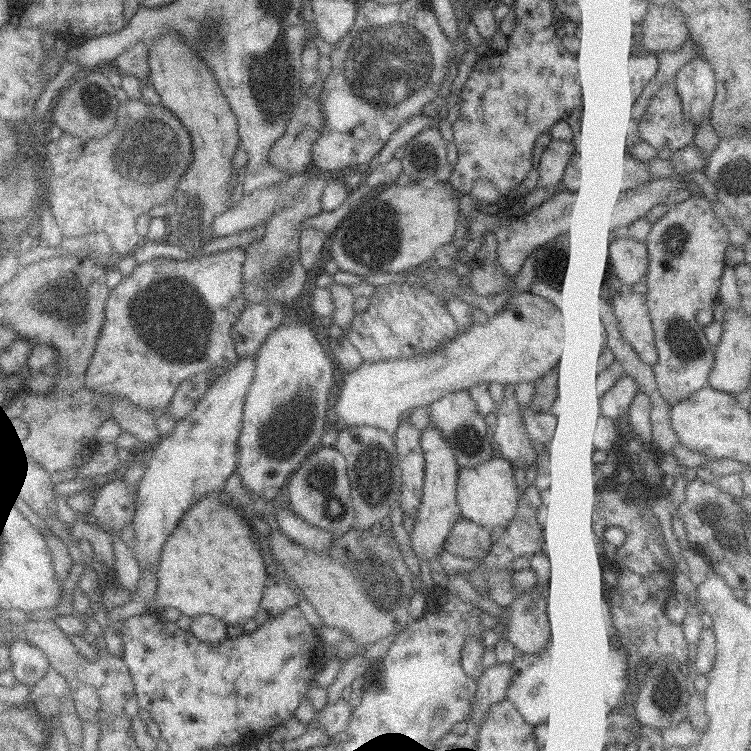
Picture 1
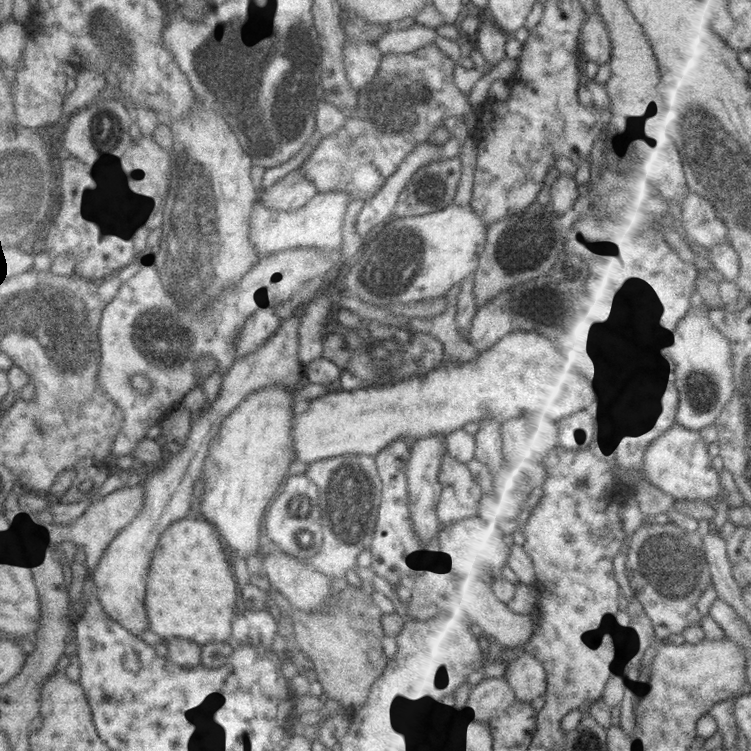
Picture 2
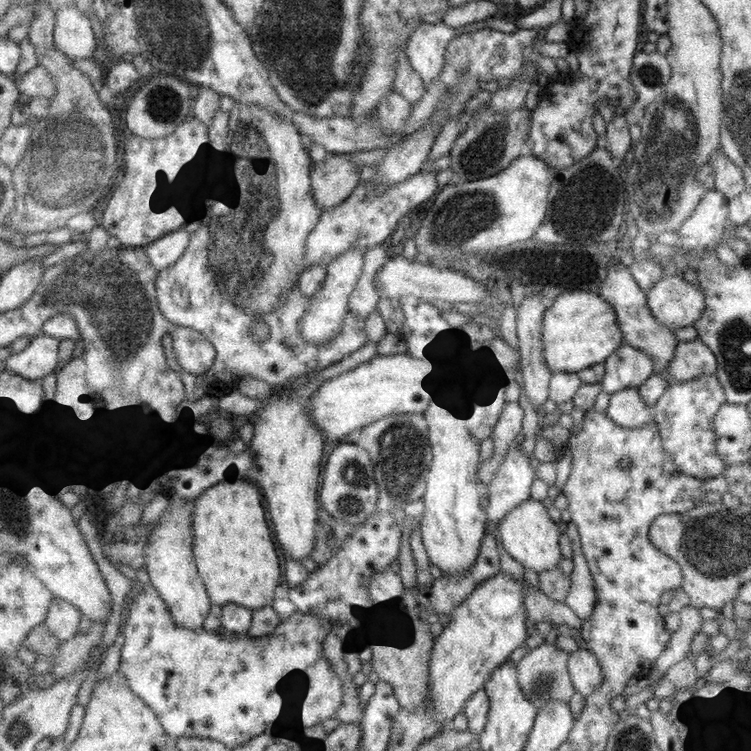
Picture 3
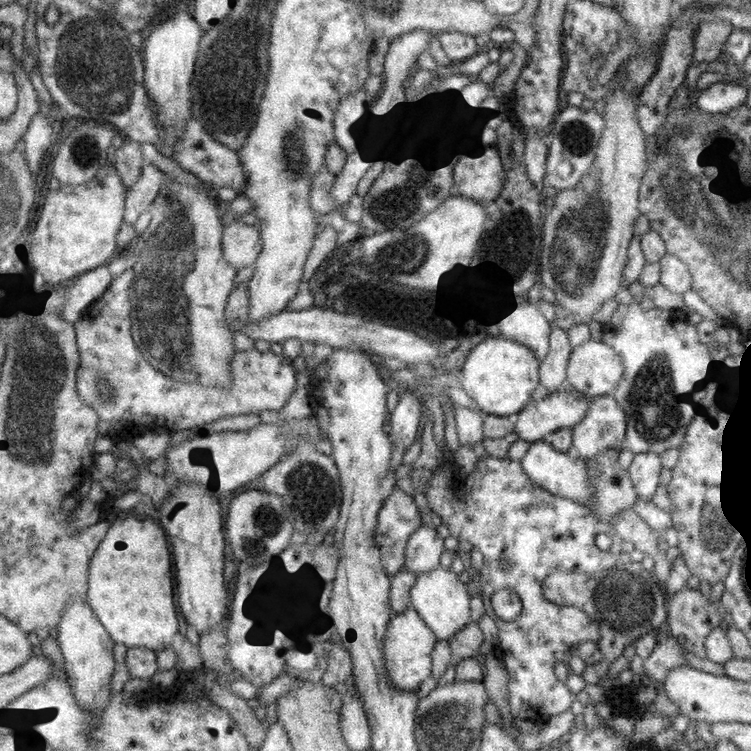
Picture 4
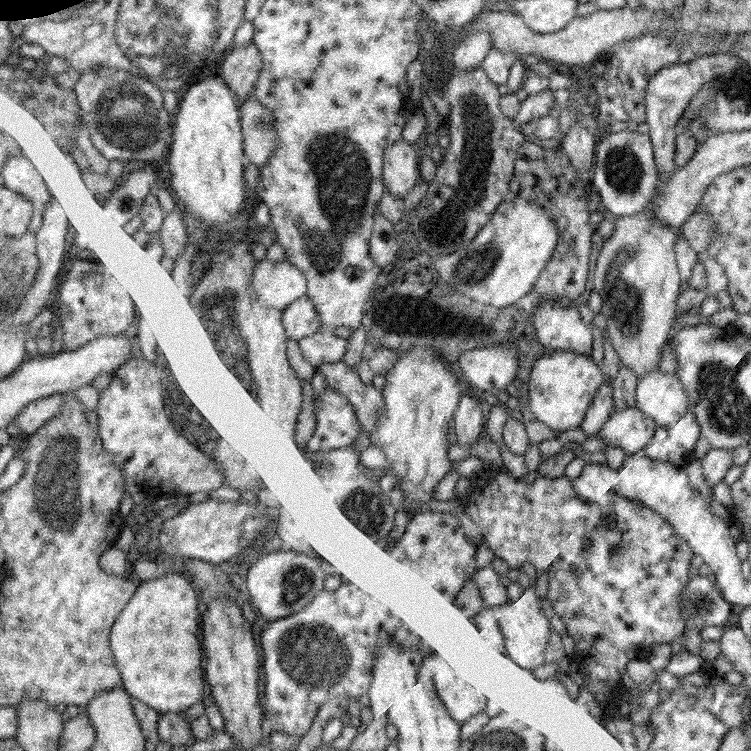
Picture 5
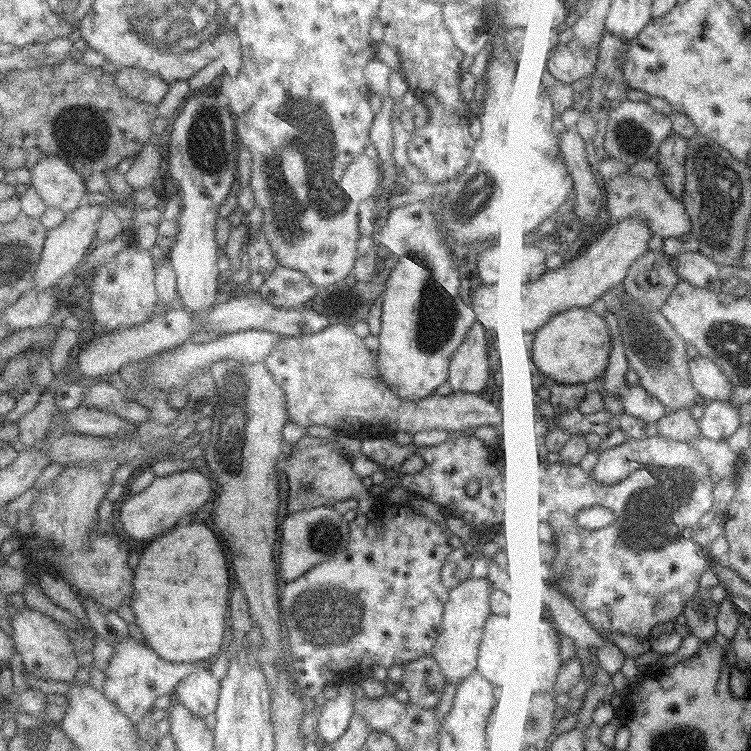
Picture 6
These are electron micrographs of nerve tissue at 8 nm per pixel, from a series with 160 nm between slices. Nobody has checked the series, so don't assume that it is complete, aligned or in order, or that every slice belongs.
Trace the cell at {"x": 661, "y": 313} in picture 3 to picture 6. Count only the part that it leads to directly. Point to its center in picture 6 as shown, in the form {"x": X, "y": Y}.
{"x": 707, "y": 378}

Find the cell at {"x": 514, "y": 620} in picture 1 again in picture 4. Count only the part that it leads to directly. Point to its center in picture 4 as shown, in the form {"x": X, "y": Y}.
{"x": 498, "y": 750}

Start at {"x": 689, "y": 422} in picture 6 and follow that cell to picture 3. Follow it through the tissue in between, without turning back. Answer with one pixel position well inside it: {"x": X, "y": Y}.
{"x": 692, "y": 359}

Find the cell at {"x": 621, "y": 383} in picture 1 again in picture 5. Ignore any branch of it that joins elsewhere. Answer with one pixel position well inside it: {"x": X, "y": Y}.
{"x": 663, "y": 488}

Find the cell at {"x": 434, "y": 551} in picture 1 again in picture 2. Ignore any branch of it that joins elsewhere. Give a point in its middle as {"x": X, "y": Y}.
{"x": 425, "y": 462}

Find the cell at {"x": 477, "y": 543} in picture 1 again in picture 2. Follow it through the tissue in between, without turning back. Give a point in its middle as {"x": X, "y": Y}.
{"x": 433, "y": 593}

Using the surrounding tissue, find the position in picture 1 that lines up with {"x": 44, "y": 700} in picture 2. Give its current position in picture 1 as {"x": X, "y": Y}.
{"x": 83, "y": 687}

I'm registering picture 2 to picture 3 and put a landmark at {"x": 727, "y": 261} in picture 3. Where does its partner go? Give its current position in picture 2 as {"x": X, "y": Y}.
{"x": 681, "y": 282}

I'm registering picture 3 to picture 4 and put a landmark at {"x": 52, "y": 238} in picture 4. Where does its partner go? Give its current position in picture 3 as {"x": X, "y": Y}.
{"x": 139, "y": 201}

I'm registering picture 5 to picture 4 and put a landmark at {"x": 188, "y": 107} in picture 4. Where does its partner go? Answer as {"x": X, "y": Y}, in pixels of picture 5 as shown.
{"x": 222, "y": 144}

